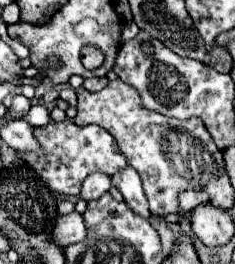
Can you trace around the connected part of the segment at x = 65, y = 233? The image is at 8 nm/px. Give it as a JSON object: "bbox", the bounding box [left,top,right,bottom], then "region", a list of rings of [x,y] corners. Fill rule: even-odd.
{"bbox":[54,211,88,247],"region":[[[72,211],[68,215],[62,215],[56,219],[56,229],[54,229],[54,237],[62,247],[68,247],[72,243],[84,241],[88,235],[84,217],[78,211]]]}

